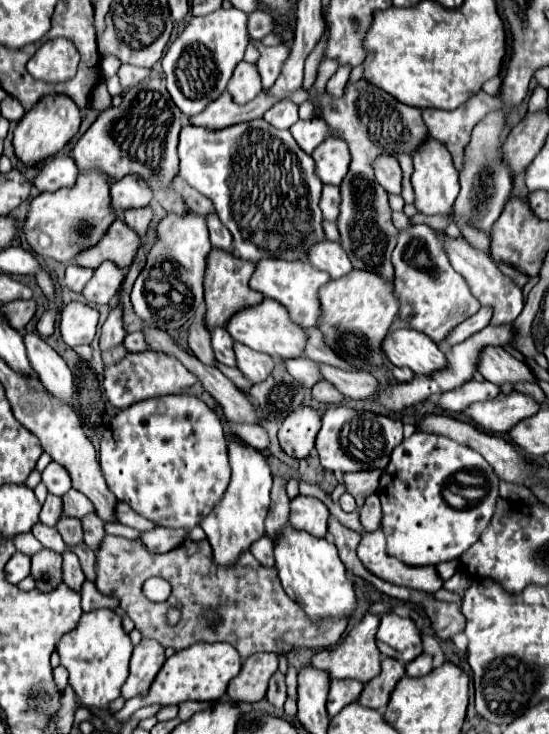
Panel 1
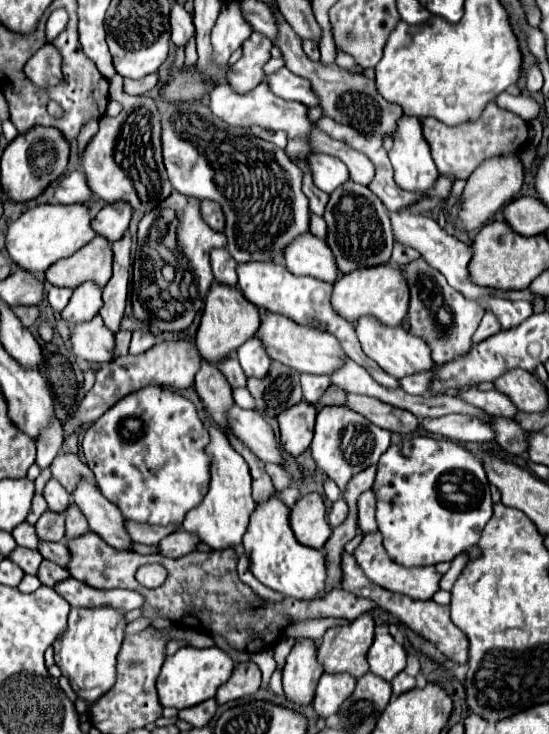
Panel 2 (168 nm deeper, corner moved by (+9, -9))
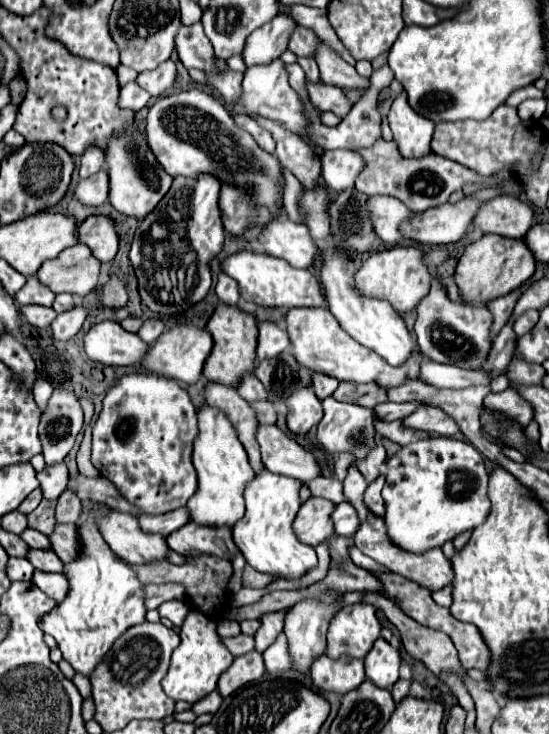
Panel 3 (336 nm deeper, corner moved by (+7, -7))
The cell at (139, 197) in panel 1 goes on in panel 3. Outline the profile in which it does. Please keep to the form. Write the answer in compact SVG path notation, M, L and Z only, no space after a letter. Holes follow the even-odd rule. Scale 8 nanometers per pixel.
M90 216L82 224L78 224L76 240L80 244L86 244L92 250L94 258L98 258L102 264L112 262L118 250L116 228L104 216Z

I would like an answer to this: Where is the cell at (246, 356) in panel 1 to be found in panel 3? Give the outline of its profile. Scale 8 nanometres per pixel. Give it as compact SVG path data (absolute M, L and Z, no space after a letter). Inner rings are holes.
M272 320L258 322L258 350L256 350L256 360L274 358L276 354L284 352L288 346L290 346L290 338L288 338L286 330L282 330Z

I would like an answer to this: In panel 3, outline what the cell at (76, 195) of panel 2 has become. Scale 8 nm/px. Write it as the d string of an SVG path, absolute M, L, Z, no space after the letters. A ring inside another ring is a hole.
M102 168L94 176L80 180L76 188L76 200L88 206L100 206L108 200L108 170Z

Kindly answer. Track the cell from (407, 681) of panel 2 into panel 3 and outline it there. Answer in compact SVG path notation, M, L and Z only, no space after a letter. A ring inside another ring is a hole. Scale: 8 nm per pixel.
M398 680L394 686L392 686L392 698L394 698L394 702L398 704L402 698L406 698L408 696L408 688L410 688L410 680Z

